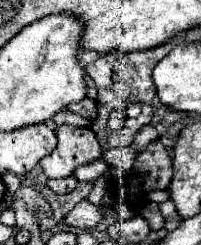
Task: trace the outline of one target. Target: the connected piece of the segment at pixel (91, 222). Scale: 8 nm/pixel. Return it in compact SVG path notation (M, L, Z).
M84 199L64 217L64 223L70 227L76 227L76 229L90 229L90 227L98 225L102 219L104 219L102 209Z

